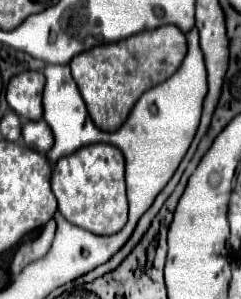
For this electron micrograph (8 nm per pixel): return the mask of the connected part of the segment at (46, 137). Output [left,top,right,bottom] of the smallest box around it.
[22,121,54,155]

